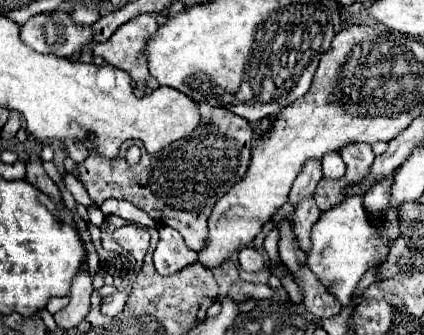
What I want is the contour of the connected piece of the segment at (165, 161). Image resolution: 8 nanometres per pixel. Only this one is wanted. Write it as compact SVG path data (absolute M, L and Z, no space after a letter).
M197 102L201 124L185 136L167 144L167 148L155 154L141 154L137 166L127 166L125 150L129 144L123 144L119 158L107 160L105 156L89 156L77 166L79 180L87 188L93 204L101 206L107 198L119 198L135 204L145 210L157 224L175 228L185 244L199 252L205 242L207 218L215 202L239 180L243 180L249 162L251 162L251 142L253 128L241 116L235 116L223 106L211 106L207 102Z

